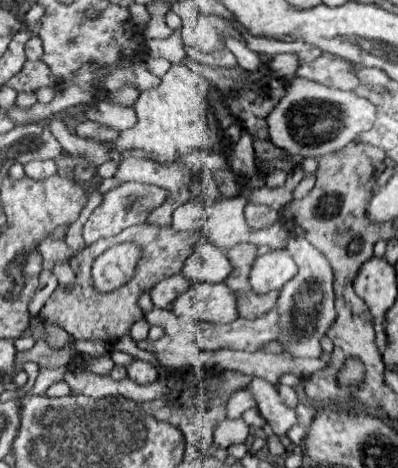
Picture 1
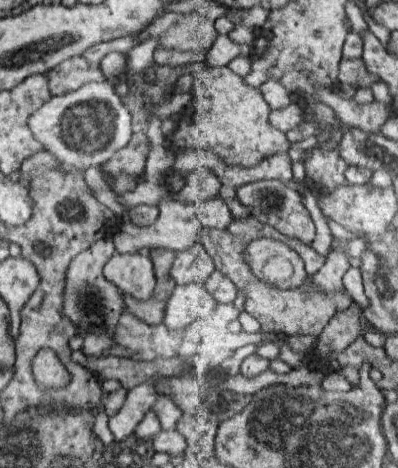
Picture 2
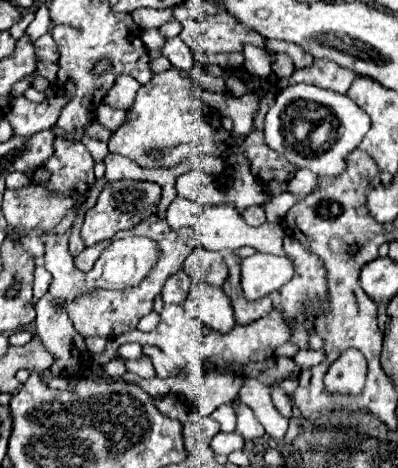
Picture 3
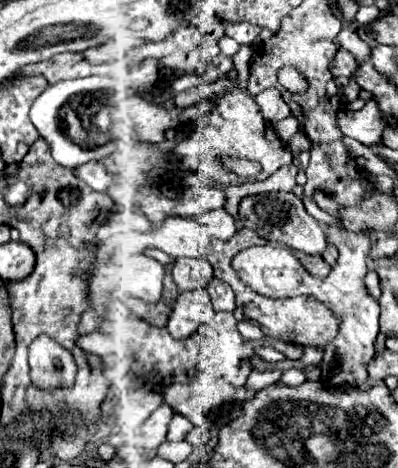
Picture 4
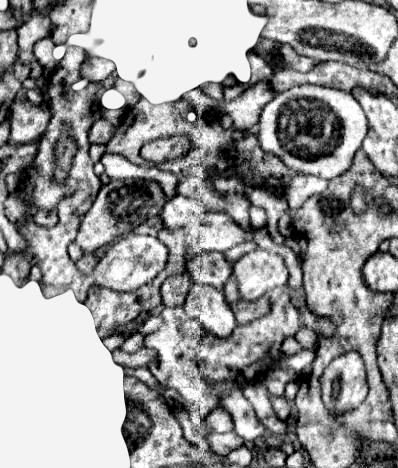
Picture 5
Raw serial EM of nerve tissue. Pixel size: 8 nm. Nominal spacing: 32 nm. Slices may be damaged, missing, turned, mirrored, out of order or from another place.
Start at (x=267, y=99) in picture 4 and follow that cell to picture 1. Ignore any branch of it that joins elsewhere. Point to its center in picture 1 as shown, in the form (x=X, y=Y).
(x=128, y=96)

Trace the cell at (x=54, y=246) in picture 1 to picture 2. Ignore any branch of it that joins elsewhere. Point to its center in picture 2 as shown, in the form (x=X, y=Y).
(x=357, y=246)

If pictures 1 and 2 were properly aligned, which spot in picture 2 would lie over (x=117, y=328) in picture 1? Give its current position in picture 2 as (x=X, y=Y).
(x=271, y=321)

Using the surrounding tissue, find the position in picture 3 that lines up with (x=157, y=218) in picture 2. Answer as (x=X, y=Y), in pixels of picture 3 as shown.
(x=240, y=218)

